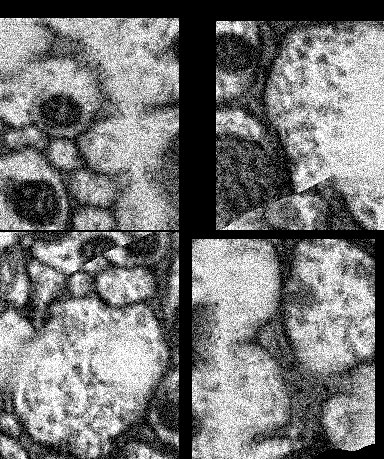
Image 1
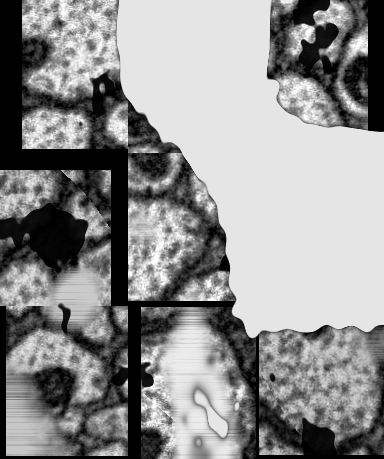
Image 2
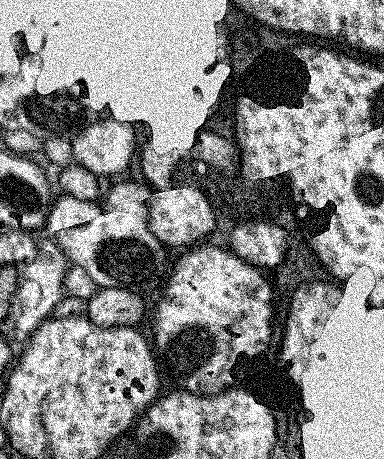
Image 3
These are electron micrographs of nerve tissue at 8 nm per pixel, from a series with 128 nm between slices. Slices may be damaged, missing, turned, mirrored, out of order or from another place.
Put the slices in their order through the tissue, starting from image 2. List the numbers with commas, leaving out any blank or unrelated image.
2, 3, 1

